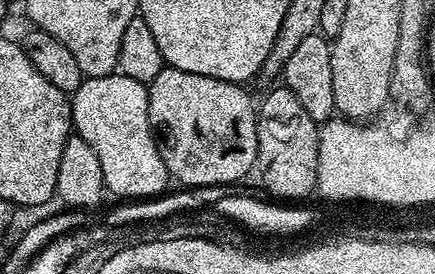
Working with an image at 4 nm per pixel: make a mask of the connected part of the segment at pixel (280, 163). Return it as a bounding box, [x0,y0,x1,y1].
[255,86,320,202]

